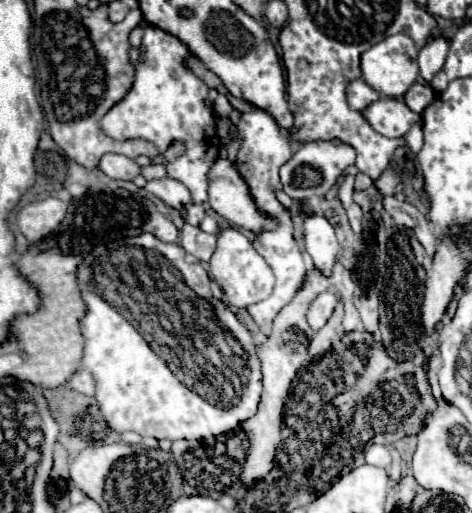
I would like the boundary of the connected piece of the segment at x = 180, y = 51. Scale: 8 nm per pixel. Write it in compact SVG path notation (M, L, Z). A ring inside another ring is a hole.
M148 26L142 40L142 56L136 64L136 82L122 102L118 102L100 122L104 134L116 140L146 138L164 152L172 140L186 142L186 154L174 162L166 162L168 176L182 182L194 202L208 200L208 170L218 160L216 116L206 104L208 86L186 66L190 50L176 36ZM146 78L146 82L144 82Z

